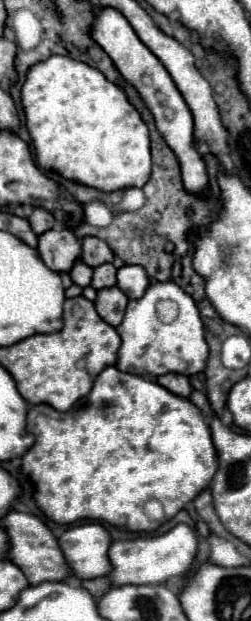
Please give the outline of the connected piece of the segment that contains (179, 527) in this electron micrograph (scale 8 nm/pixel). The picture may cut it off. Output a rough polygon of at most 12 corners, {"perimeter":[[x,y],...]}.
{"perimeter":[[198,534],[160,536],[110,546],[110,584],[162,584],[194,564]]}

